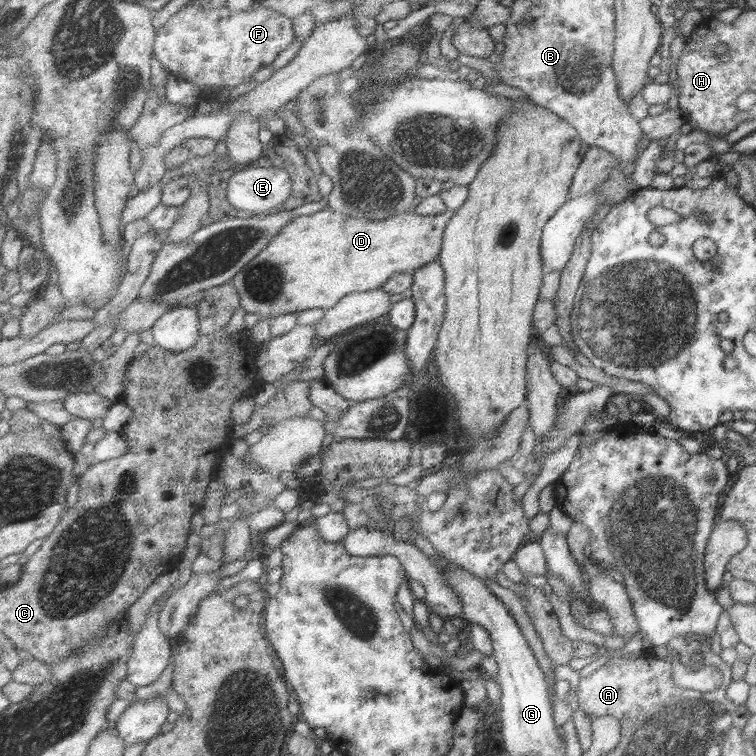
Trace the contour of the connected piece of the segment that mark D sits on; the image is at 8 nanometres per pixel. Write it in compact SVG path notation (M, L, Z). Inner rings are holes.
M323 208L310 215L295 218L279 236L271 240L269 246L255 256L243 271L232 281L238 288L241 307L259 318L274 318L281 314L298 313L312 308L330 309L339 300L352 292L379 290L391 277L399 273L415 273L419 268L439 260L443 250L447 224L455 216L455 211L447 209L437 215L423 215L415 210L373 221L367 217L348 216L331 208Z

